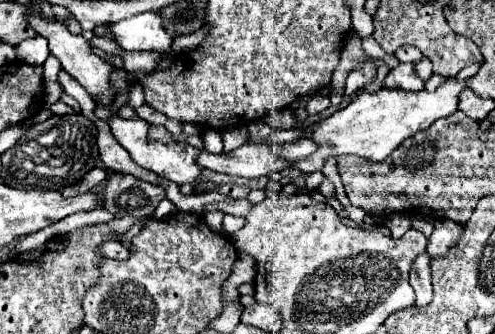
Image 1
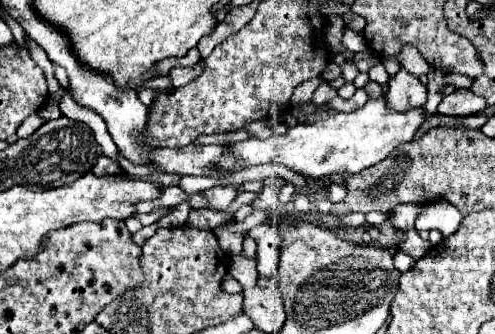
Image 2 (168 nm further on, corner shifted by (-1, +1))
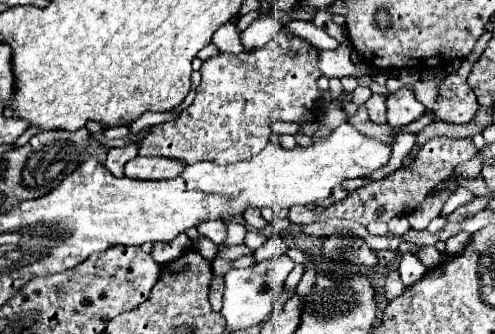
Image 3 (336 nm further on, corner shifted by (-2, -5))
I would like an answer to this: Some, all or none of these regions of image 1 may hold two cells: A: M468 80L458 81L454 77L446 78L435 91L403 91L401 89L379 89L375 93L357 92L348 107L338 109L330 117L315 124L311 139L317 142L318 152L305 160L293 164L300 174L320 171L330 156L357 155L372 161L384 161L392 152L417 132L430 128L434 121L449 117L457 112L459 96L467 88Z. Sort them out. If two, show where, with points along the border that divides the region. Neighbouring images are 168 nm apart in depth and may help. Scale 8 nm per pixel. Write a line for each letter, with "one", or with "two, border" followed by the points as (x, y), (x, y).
A: one

